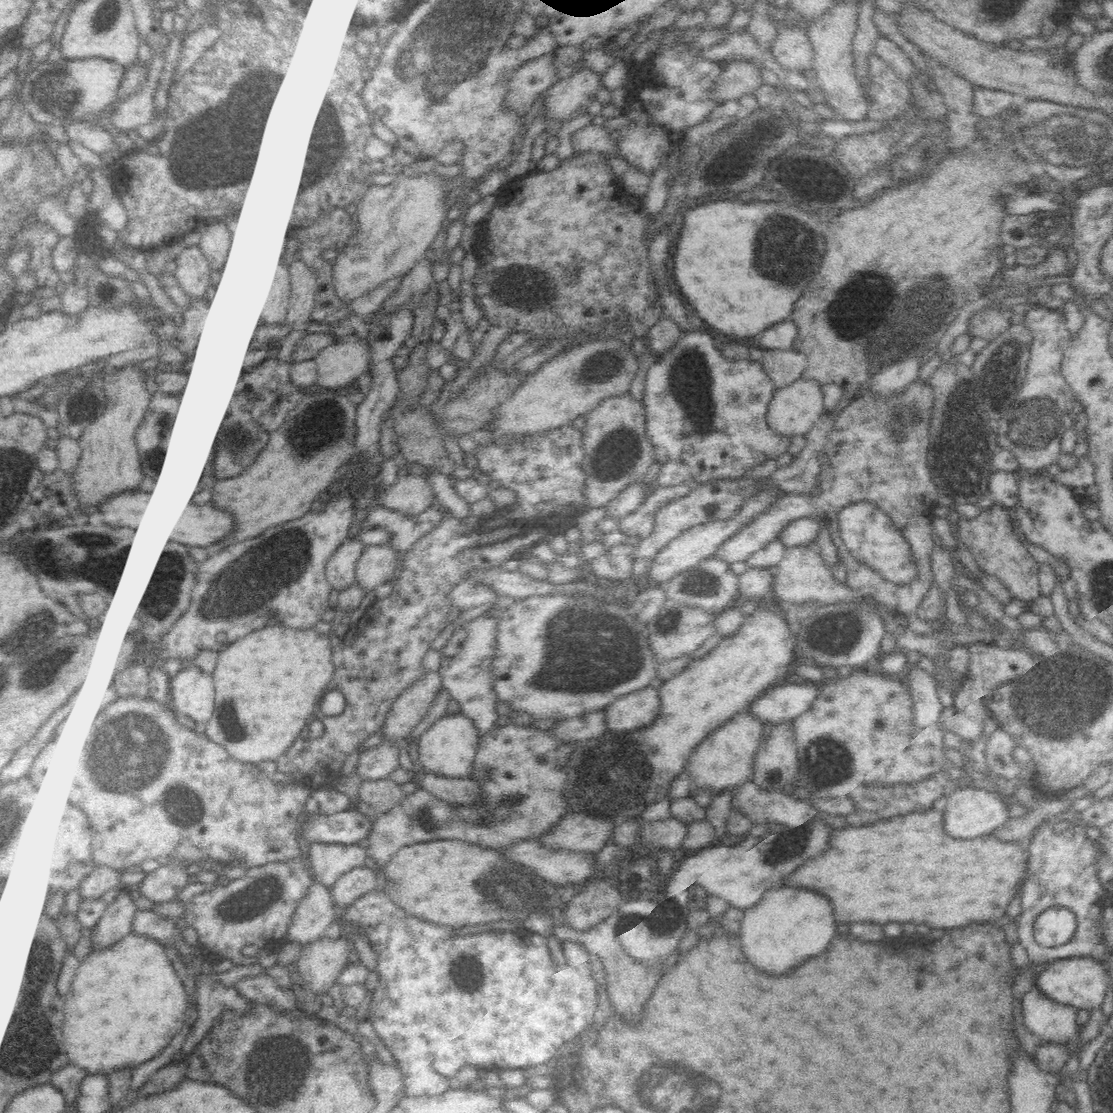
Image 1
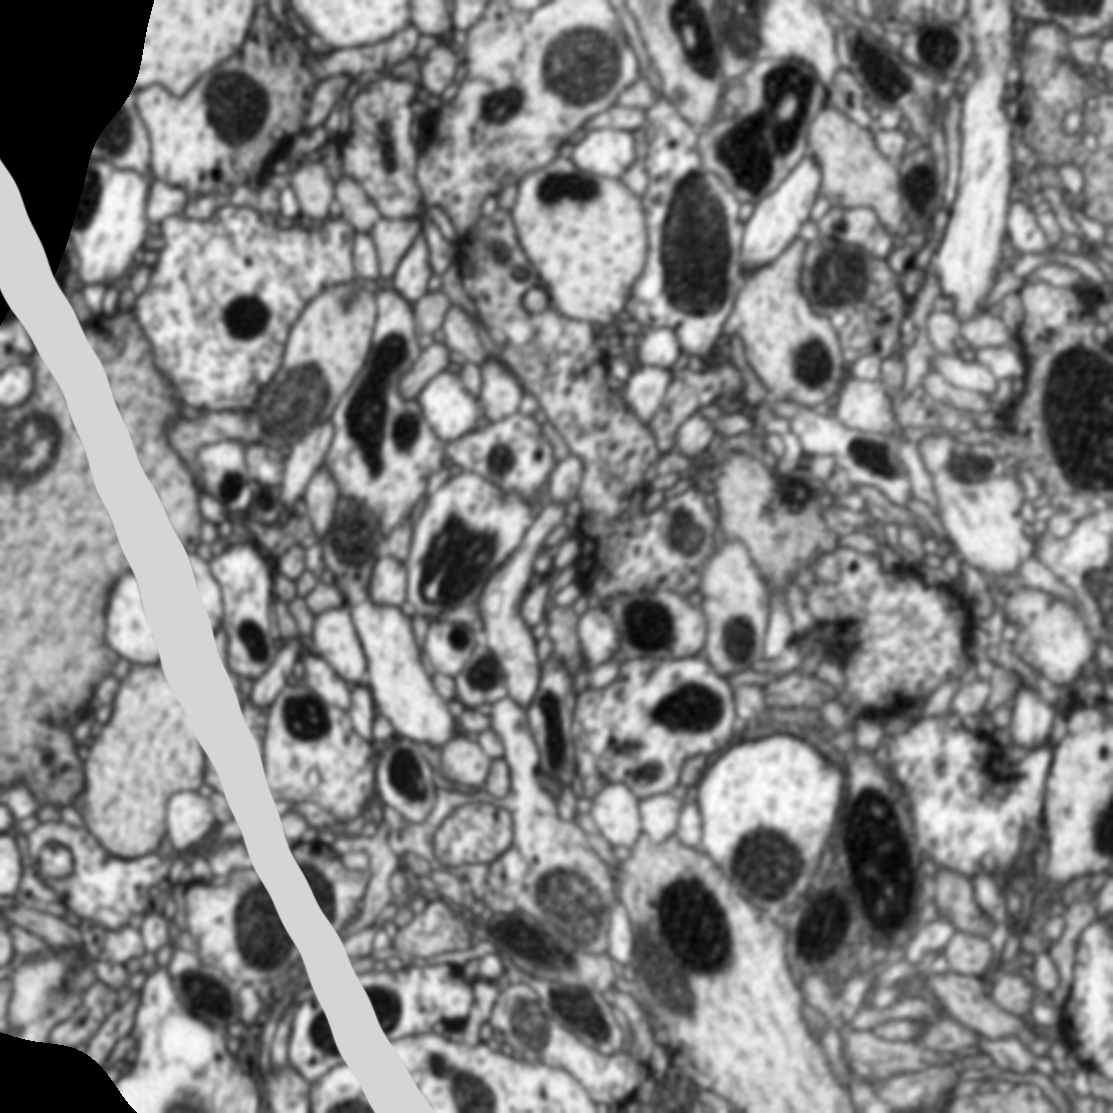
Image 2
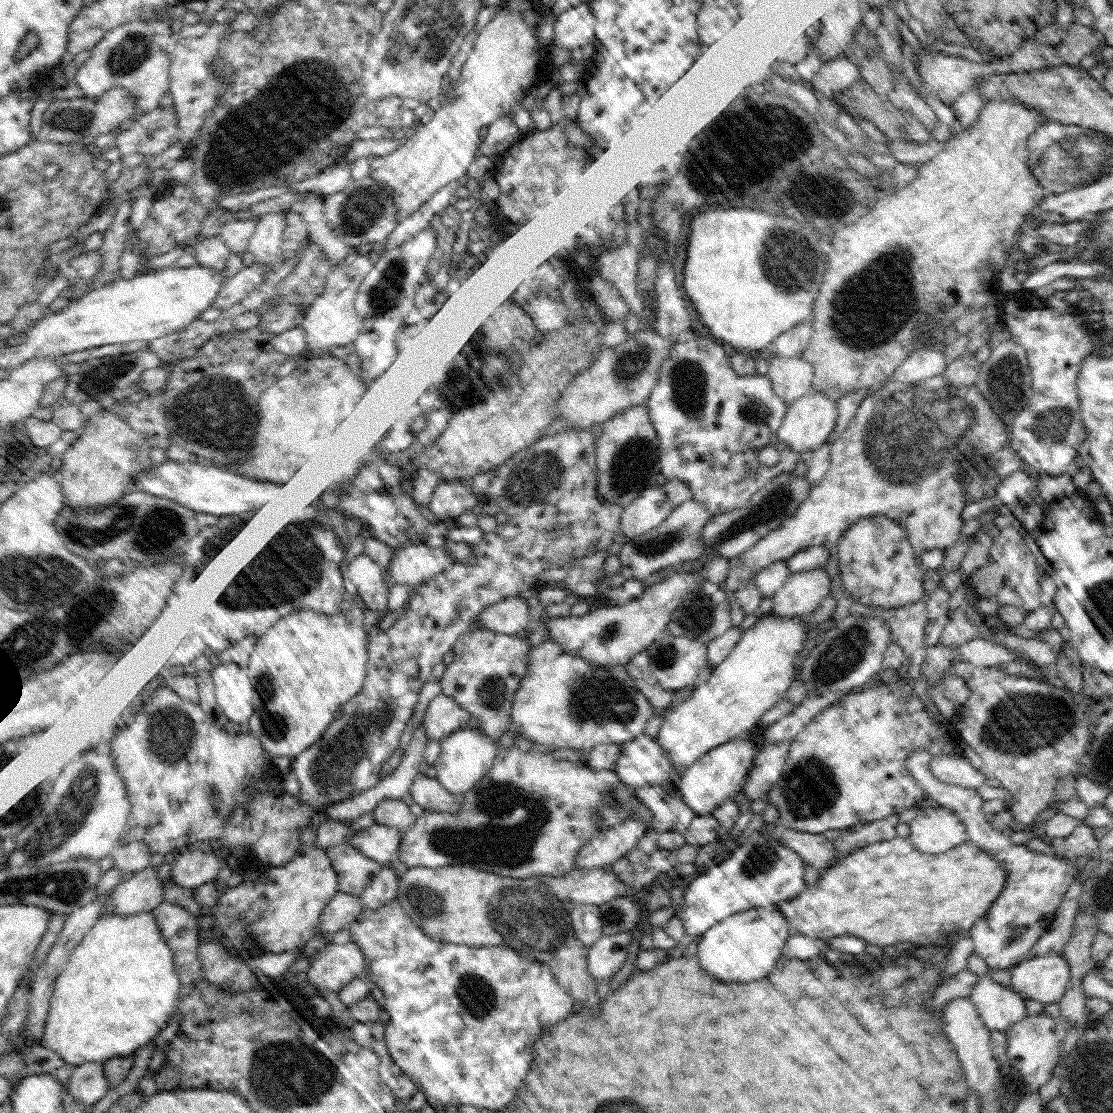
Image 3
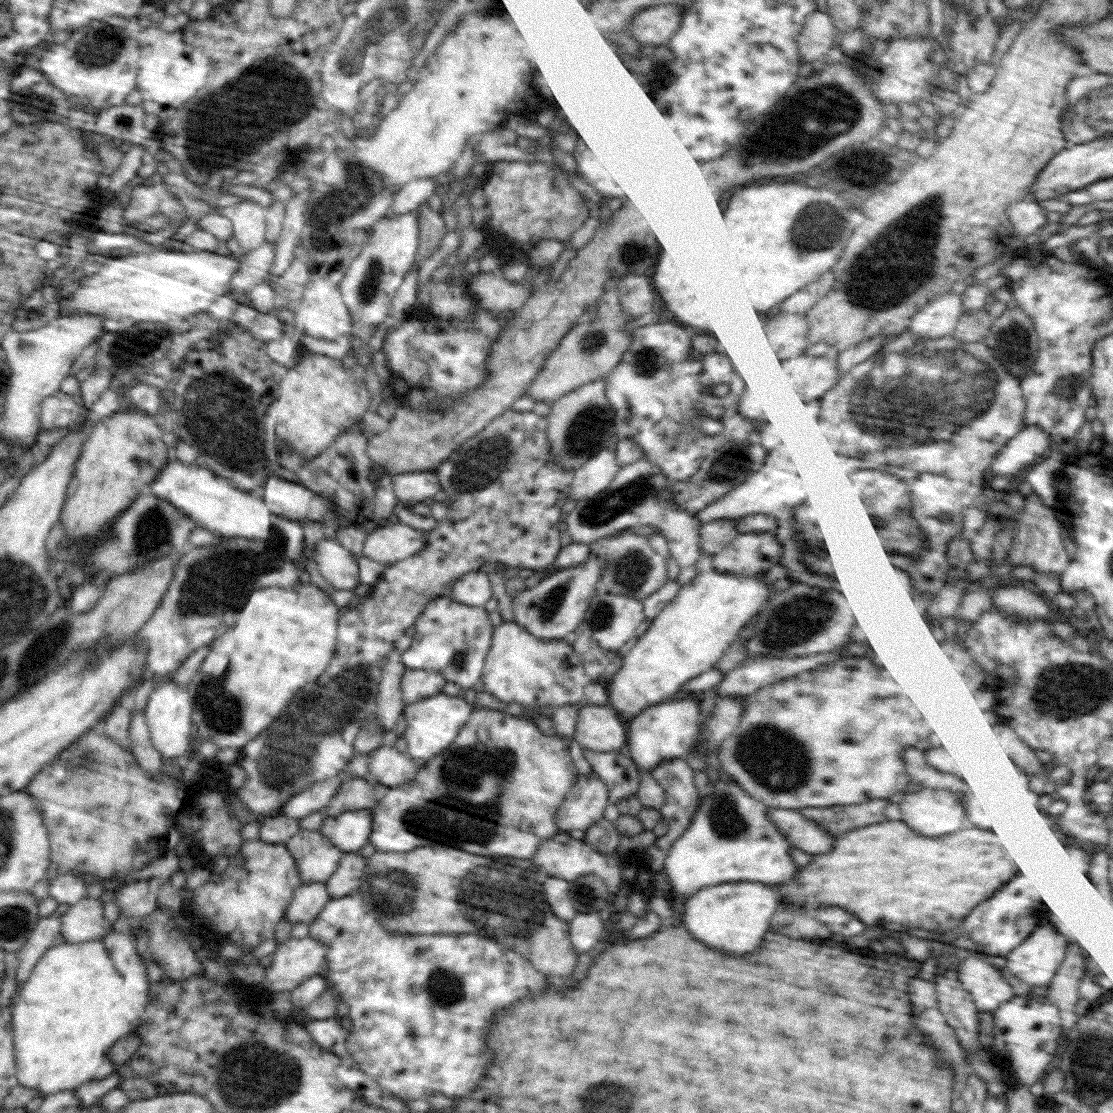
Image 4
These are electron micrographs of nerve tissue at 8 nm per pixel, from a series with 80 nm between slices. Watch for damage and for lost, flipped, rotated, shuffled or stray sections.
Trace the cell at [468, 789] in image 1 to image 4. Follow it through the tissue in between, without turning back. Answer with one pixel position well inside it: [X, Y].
[388, 765]

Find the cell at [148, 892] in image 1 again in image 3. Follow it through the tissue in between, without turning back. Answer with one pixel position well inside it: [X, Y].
[189, 869]

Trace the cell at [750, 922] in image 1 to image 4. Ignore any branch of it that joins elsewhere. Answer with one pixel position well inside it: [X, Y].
[729, 918]

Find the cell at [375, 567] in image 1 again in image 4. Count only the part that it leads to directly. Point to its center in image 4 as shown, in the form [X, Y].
[390, 545]

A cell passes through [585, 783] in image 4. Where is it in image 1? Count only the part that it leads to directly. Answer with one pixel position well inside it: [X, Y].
[576, 832]

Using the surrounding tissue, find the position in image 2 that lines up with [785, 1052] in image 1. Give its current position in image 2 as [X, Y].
[25, 572]

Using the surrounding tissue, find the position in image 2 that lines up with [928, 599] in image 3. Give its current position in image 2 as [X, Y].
[433, 865]

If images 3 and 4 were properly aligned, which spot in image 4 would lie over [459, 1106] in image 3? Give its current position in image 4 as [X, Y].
[424, 1101]

